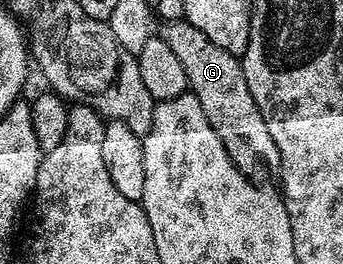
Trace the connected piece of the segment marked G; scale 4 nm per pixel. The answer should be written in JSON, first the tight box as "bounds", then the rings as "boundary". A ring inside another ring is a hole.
{"bounds":[159,20,280,179],"boundary":[[[186,20],[164,22],[161,27],[159,37],[164,38],[167,47],[174,51],[174,56],[178,56],[186,71],[188,90],[196,97],[198,104],[202,104],[202,112],[206,112],[210,128],[218,132],[236,167],[251,179],[255,179],[264,166],[279,167],[280,157],[274,136],[270,136],[270,128],[266,128],[266,120],[262,120],[262,112],[258,112],[258,104],[254,104],[254,96],[250,96],[250,88],[246,88],[241,59],[218,48],[218,44],[211,42]]]}

